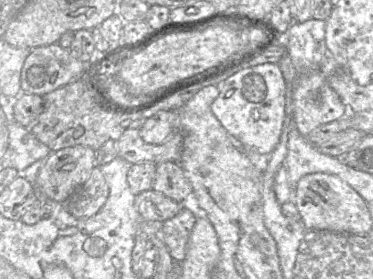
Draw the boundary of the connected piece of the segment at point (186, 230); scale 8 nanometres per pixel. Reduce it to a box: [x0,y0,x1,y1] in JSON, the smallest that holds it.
[160,209,196,263]

